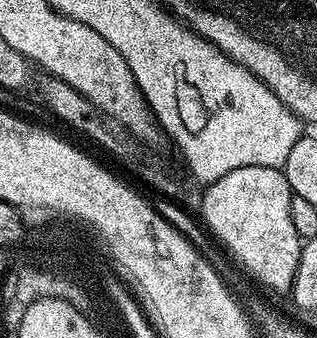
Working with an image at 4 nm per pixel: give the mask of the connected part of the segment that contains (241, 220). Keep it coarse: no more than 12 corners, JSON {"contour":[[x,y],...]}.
{"contour":[[282,171],[206,185],[201,220],[256,285],[290,293],[301,238]]}

